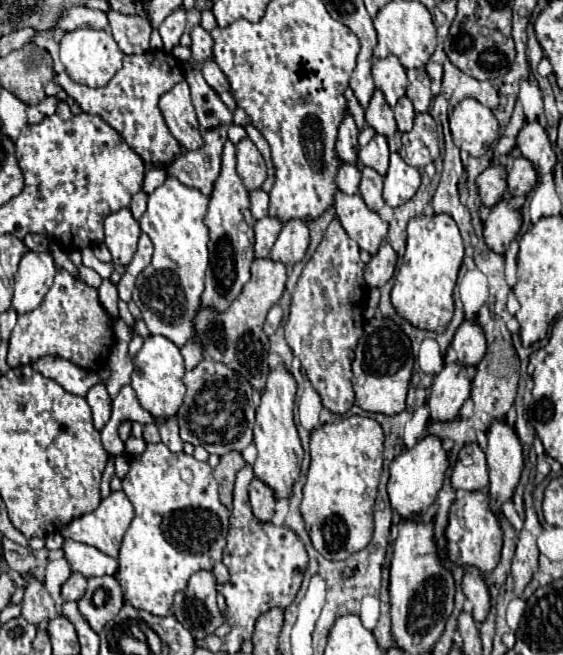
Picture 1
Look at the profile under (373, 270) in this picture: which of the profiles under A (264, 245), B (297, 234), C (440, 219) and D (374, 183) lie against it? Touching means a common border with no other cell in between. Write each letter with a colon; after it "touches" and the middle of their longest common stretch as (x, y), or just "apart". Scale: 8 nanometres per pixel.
A: apart
B: apart
C: touches (396, 267)
D: apart

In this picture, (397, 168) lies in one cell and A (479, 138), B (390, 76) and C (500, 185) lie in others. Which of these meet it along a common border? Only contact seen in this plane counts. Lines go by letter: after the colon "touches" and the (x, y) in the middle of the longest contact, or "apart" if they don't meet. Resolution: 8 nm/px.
A: apart
B: apart
C: apart

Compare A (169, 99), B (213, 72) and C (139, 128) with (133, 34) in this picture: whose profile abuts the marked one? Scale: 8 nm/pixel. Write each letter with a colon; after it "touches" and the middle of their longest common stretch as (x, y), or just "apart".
A: apart
B: apart
C: touches (138, 54)

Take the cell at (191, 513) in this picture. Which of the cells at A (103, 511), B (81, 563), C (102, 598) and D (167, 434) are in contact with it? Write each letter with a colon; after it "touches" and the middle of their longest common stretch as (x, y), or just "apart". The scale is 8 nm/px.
A: touches (130, 521)
B: touches (117, 567)
C: touches (121, 587)
D: touches (169, 448)

